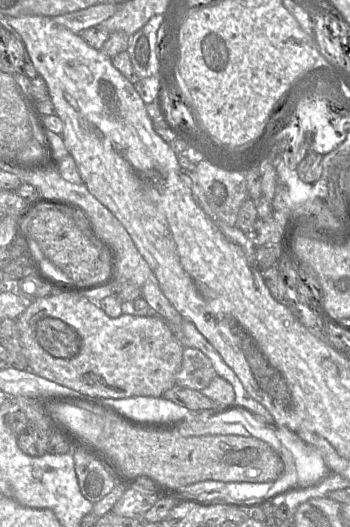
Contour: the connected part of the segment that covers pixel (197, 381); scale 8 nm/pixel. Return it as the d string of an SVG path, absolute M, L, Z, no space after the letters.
M184 348L175 385L202 391L217 376L211 360L197 348Z

